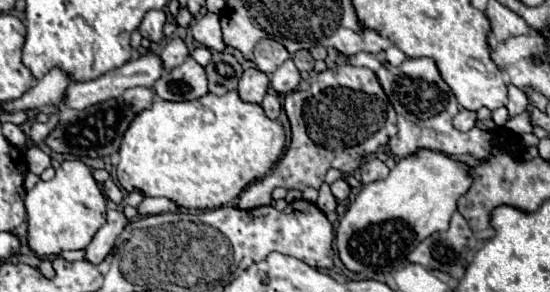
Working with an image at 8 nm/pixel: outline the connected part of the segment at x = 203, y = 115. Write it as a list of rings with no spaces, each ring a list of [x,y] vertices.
[[[238,91],[226,95],[204,95],[196,101],[164,101],[156,99],[150,109],[140,111],[128,125],[120,143],[118,181],[126,191],[142,191],[146,197],[168,197],[186,209],[216,209],[236,199],[246,185],[262,179],[280,159],[286,145],[286,131],[280,121],[268,119],[256,103],[240,99]]]

